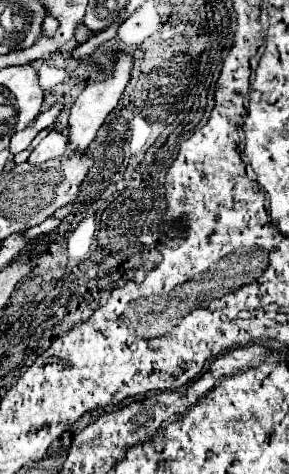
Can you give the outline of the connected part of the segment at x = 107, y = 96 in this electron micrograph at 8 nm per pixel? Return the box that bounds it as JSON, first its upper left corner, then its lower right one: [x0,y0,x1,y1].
[68,53,134,151]

